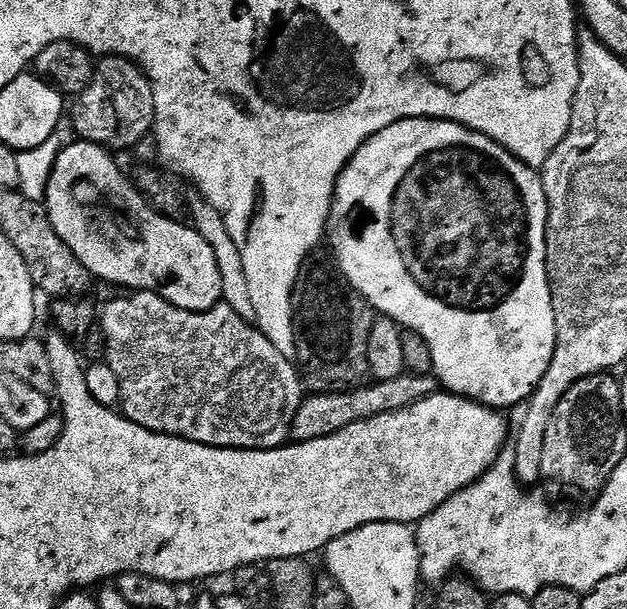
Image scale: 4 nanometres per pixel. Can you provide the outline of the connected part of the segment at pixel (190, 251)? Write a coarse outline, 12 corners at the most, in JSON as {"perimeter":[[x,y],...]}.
{"perimeter":[[100,144],[56,158],[46,213],[83,269],[180,310],[223,303],[212,246]]}

